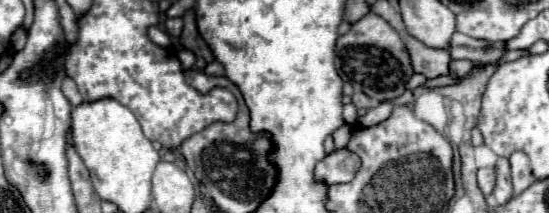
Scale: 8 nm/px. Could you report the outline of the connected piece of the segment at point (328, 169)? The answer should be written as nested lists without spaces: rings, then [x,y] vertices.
[[[346,148],[332,152],[330,156],[326,156],[322,162],[316,164],[316,180],[322,184],[342,184],[342,182],[350,182],[356,174],[356,162],[360,168],[360,158],[352,152],[348,152]]]

